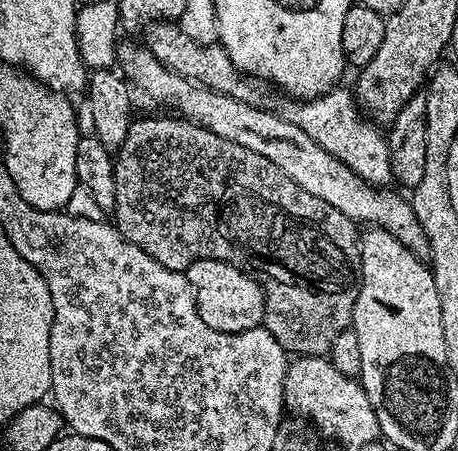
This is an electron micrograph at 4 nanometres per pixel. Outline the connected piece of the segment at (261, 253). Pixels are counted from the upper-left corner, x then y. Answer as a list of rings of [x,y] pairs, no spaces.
[[[136,118],[127,128],[125,141],[117,148],[117,154],[114,156],[117,201],[113,212],[113,226],[130,243],[143,247],[145,253],[149,253],[149,257],[153,257],[153,261],[157,261],[174,271],[180,270],[181,267],[179,255],[220,259],[241,268],[246,275],[250,275],[261,285],[265,297],[262,326],[281,344],[284,351],[295,357],[326,356],[333,345],[333,337],[337,337],[337,333],[346,331],[351,327],[353,309],[359,296],[361,276],[358,269],[361,235],[357,230],[355,220],[345,217],[345,213],[341,213],[341,209],[333,209],[333,205],[329,205],[329,201],[321,201],[321,197],[313,197],[313,193],[301,189],[301,185],[297,185],[297,181],[293,181],[293,177],[289,177],[281,169],[277,169],[277,165],[273,165],[273,161],[269,161],[269,157],[261,157],[261,153],[253,153],[253,149],[245,149],[245,145],[237,145],[237,141],[225,141],[225,137],[217,137],[217,133],[213,133],[207,127],[200,127],[198,123],[192,123],[190,119],[174,118]]]

